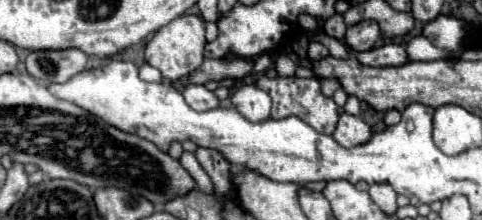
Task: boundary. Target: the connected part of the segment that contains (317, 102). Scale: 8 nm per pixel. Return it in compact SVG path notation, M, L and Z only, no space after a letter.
M259 74L255 80L255 86L265 90L271 100L273 100L273 110L271 110L271 118L287 118L287 116L297 116L303 122L307 122L311 128L315 128L317 132L323 134L333 134L337 128L337 104L333 102L333 98L325 98L321 94L319 88L319 80L317 78L269 78L267 74Z

